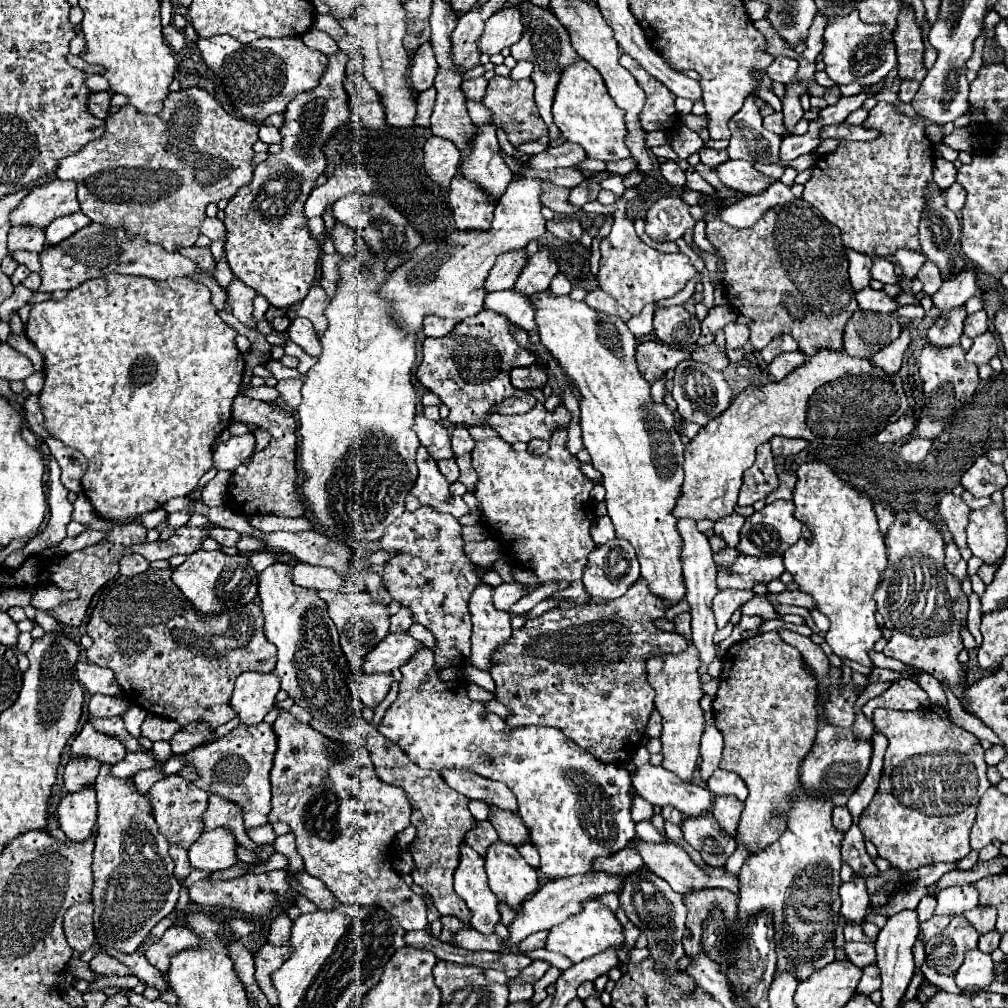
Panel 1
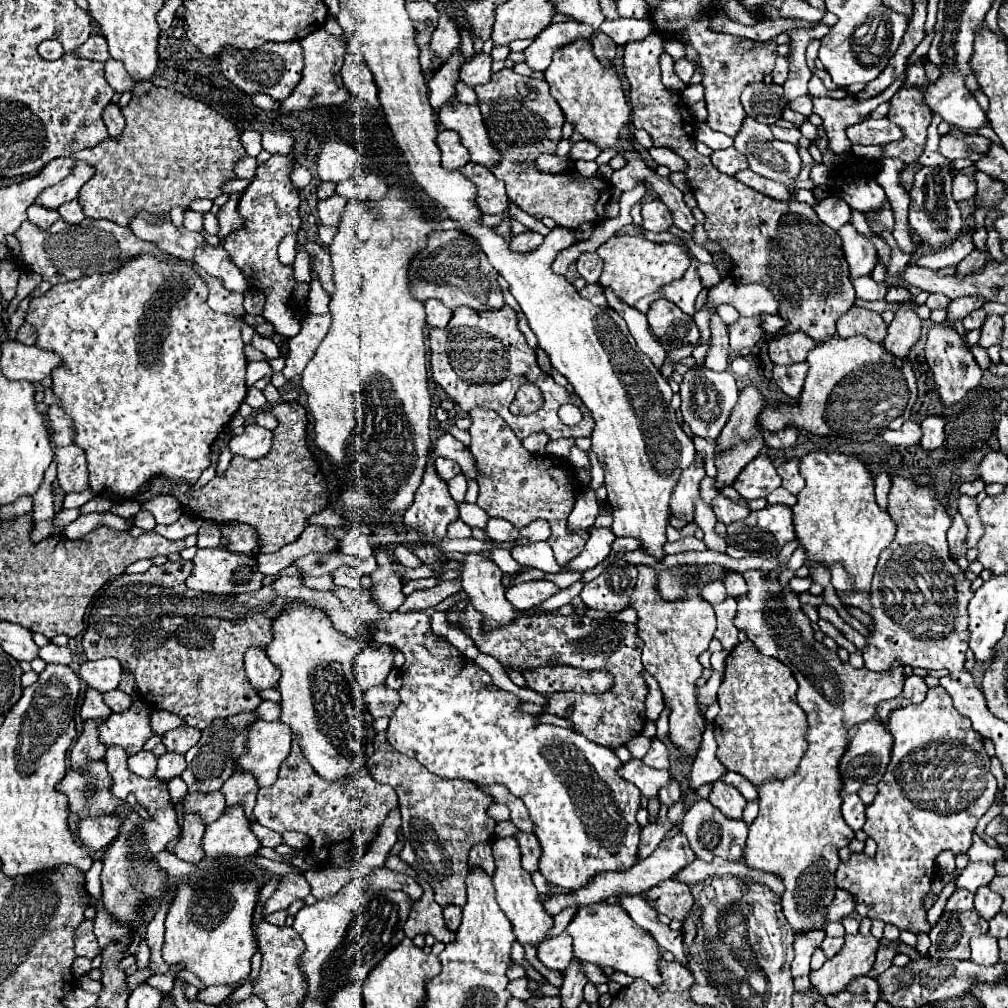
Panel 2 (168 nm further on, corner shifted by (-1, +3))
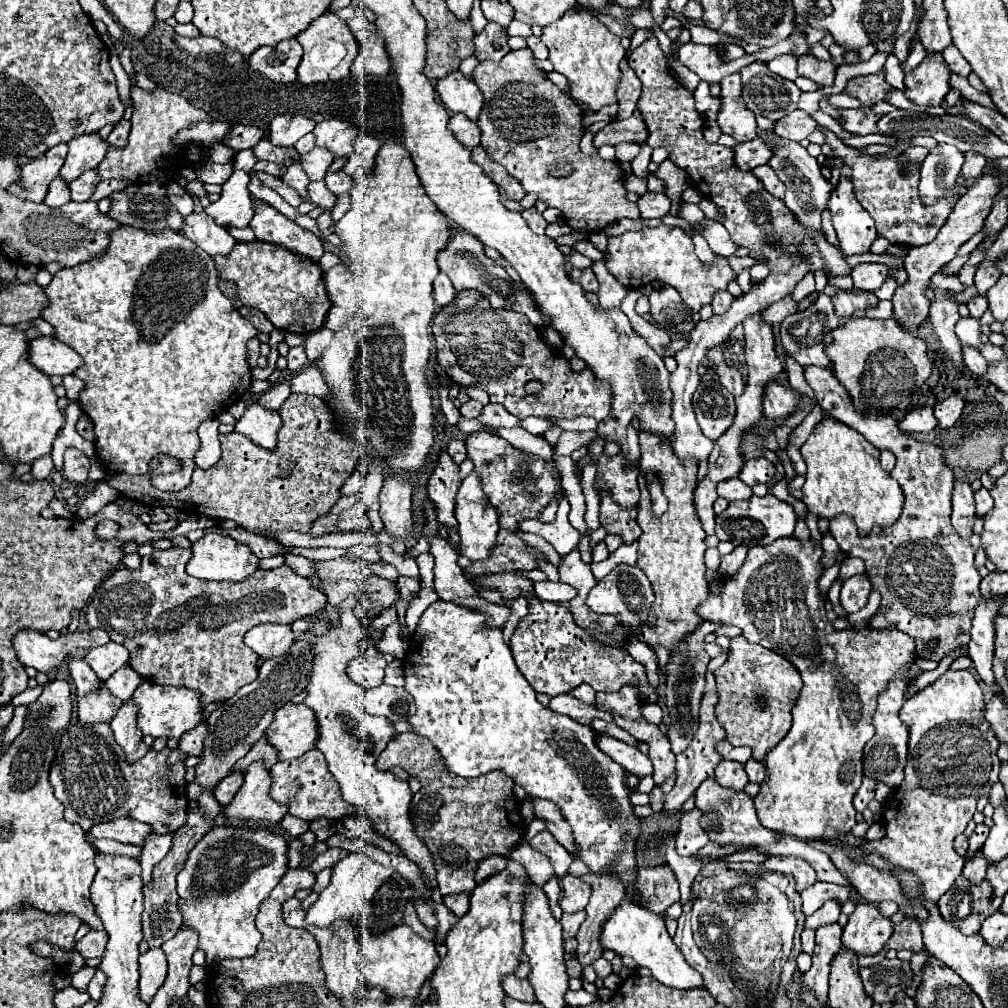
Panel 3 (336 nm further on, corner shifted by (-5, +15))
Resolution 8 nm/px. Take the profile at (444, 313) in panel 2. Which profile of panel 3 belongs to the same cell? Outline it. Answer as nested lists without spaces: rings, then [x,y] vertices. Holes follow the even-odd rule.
[[[439,273],[433,283],[433,299],[437,307],[447,307],[455,299],[455,289],[445,273]]]

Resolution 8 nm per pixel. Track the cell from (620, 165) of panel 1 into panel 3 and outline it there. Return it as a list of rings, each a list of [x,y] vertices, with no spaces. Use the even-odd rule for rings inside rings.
[[[619,143],[615,149],[617,149],[619,161],[633,161],[639,155],[641,145],[639,143]]]

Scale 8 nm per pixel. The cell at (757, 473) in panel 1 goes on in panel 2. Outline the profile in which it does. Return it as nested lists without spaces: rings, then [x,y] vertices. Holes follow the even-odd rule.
[[[763,453],[755,457],[755,461],[751,461],[751,465],[747,465],[743,473],[739,473],[739,481],[735,481],[733,485],[733,489],[743,499],[767,497],[777,487],[781,487],[781,477],[771,465],[771,459]]]

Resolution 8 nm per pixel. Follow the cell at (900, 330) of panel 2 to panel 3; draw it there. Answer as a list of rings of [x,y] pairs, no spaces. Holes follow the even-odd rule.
[[[983,175],[983,177],[979,177],[975,183],[973,183],[973,187],[955,203],[955,209],[953,209],[953,213],[949,215],[949,219],[945,221],[945,225],[939,229],[939,233],[937,233],[937,237],[931,241],[931,243],[927,243],[927,245],[921,245],[921,247],[911,247],[909,249],[909,253],[907,253],[907,257],[905,257],[905,263],[903,263],[903,269],[907,271],[907,281],[903,283],[903,285],[899,285],[897,289],[895,289],[895,295],[893,295],[893,317],[903,325],[903,329],[907,329],[909,333],[915,333],[917,329],[919,329],[919,325],[927,319],[927,315],[929,315],[929,299],[925,297],[925,291],[929,289],[929,283],[931,283],[931,277],[933,277],[933,273],[937,273],[937,271],[941,271],[941,267],[945,265],[945,263],[949,263],[953,257],[955,257],[955,253],[957,253],[957,249],[959,249],[959,245],[961,243],[965,243],[967,239],[971,239],[975,233],[979,233],[981,231],[981,227],[983,227],[983,221],[985,221],[985,217],[987,217],[987,213],[991,211],[991,199],[997,195],[997,191],[999,191],[1001,187],[999,187],[999,181],[993,177],[993,175]]]

